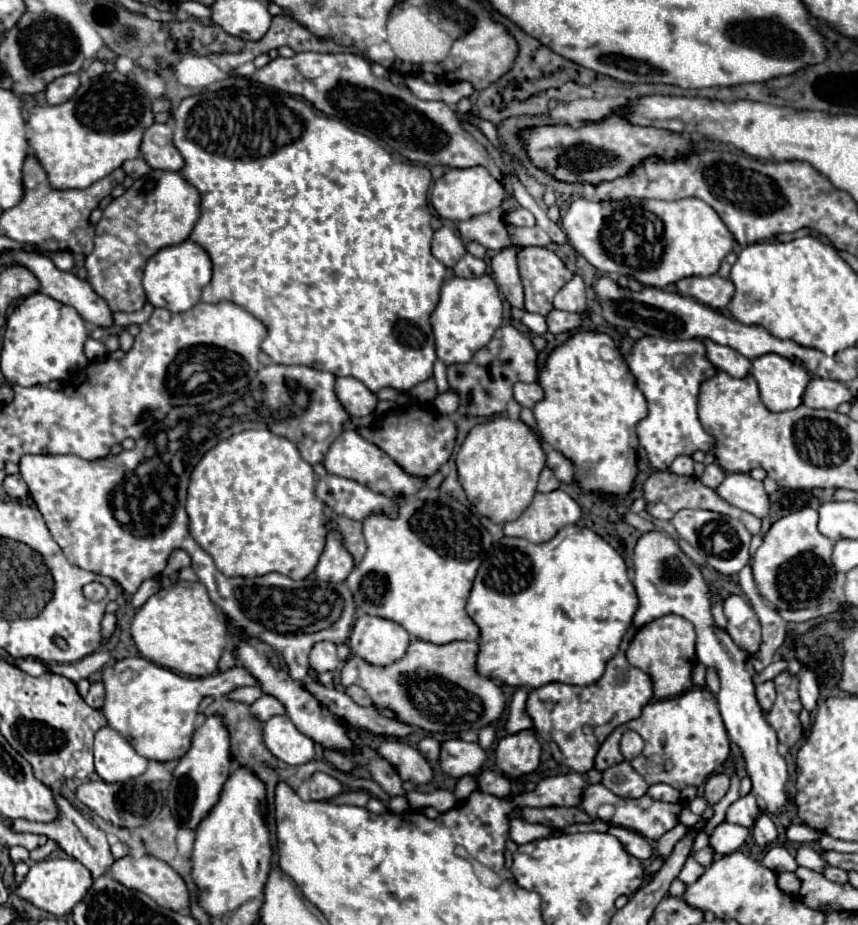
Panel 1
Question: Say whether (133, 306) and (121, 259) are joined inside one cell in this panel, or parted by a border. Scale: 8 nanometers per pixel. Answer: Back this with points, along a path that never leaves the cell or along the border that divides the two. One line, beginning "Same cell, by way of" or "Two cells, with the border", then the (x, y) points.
Same cell, by way of (132, 289)

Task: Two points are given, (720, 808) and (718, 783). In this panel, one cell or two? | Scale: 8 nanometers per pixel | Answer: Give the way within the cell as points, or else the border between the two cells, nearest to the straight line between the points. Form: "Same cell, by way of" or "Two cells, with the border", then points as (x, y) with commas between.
Two cells, with the border (713, 806), (729, 791), (730, 774)

